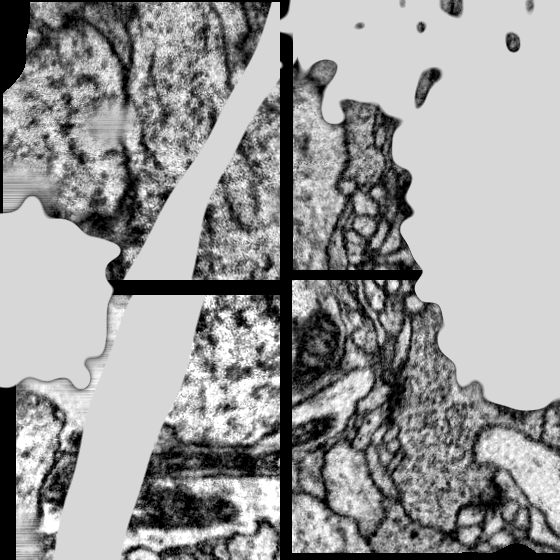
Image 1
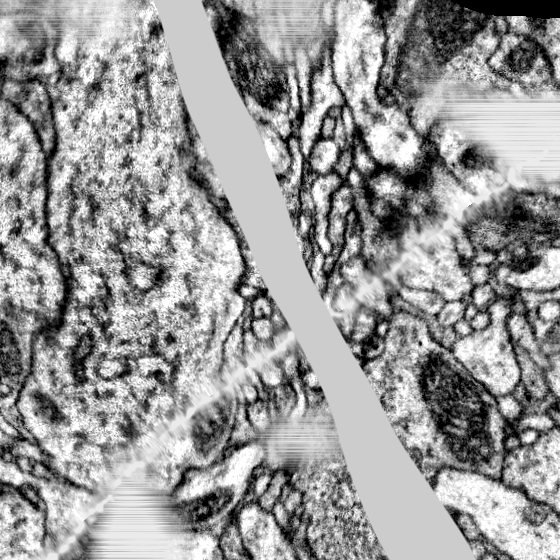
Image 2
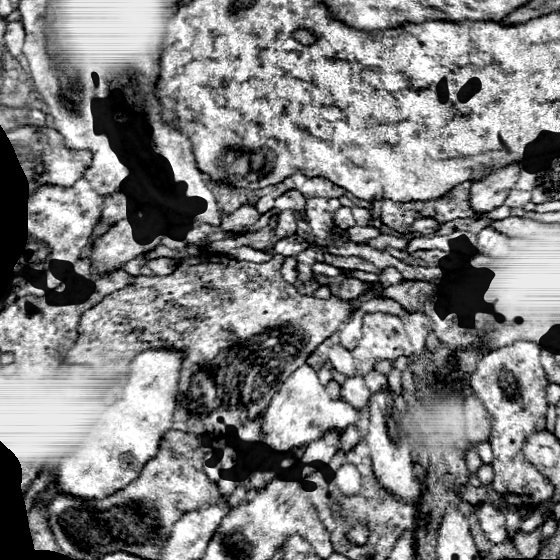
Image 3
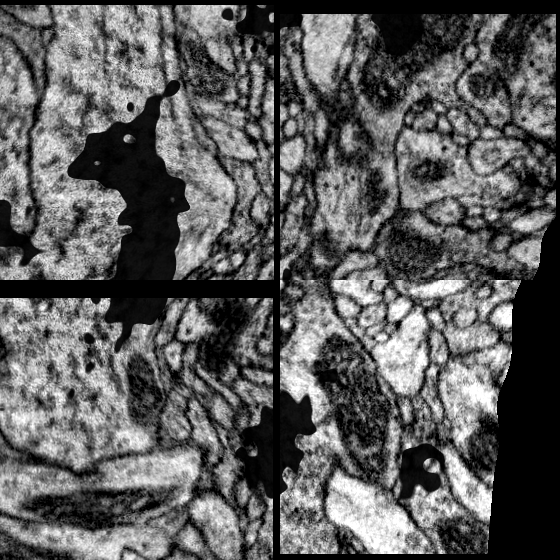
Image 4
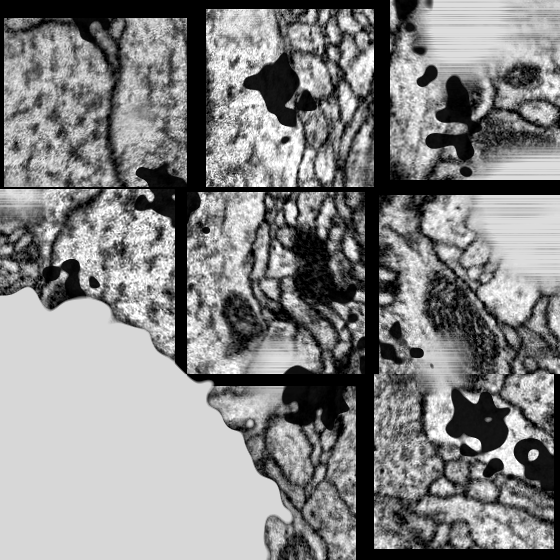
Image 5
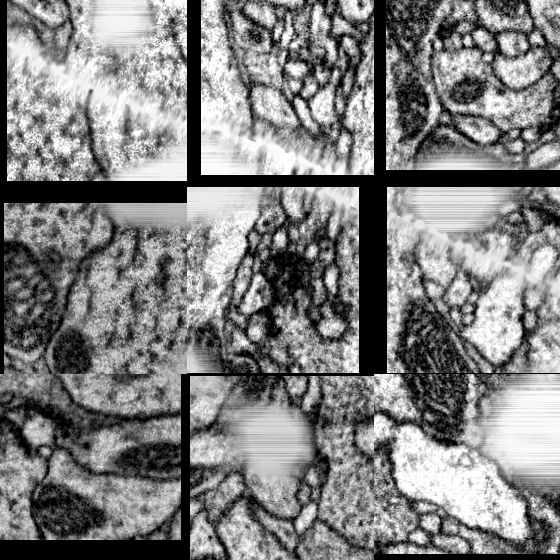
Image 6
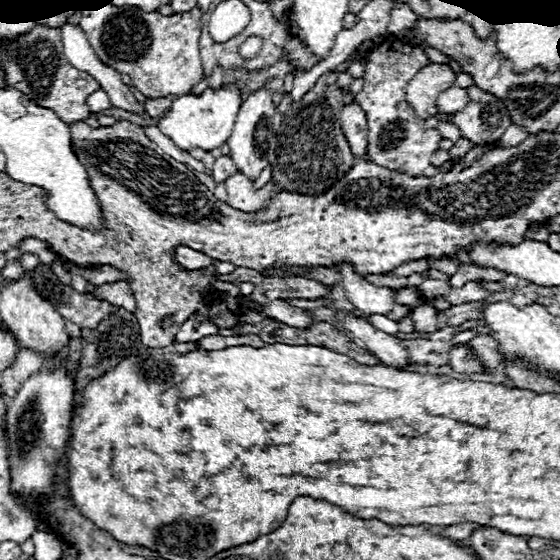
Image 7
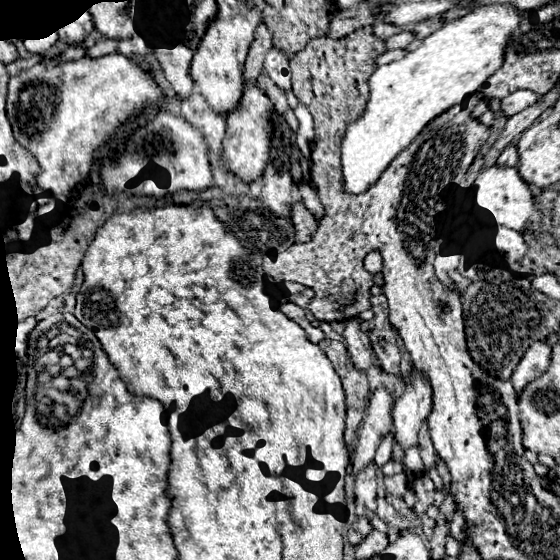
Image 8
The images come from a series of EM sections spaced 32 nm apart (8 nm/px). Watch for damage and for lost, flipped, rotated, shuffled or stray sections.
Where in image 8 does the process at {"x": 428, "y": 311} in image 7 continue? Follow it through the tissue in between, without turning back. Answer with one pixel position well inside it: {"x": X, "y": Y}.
{"x": 400, "y": 484}

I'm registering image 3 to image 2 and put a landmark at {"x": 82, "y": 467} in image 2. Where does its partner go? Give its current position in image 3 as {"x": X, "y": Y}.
{"x": 182, "y": 34}

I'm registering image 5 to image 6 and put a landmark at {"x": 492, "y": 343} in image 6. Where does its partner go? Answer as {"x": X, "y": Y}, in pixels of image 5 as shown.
{"x": 510, "y": 300}

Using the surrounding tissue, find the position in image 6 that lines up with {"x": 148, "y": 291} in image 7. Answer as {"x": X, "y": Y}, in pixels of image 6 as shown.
{"x": 284, "y": 352}

